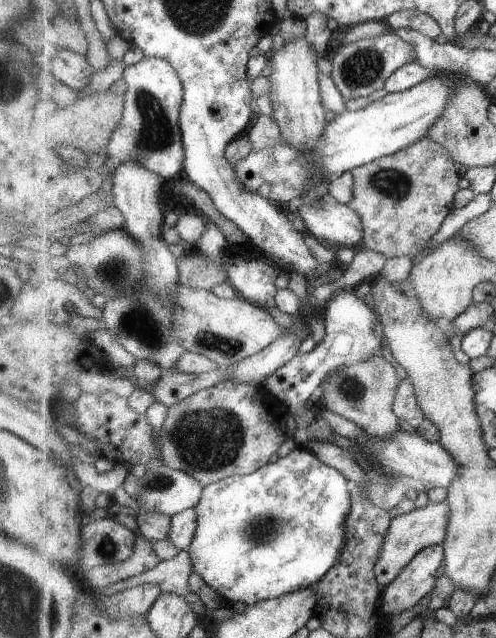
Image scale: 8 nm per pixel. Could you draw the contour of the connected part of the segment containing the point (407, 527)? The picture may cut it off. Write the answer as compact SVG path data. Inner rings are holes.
M447 499L439 502L430 501L425 507L392 519L383 551L381 551L381 557L379 557L381 561L375 567L377 582L383 589L388 588L397 579L401 571L411 563L417 553L429 546L445 543L445 537L447 537L449 529L449 519L451 519L451 507L449 507Z

